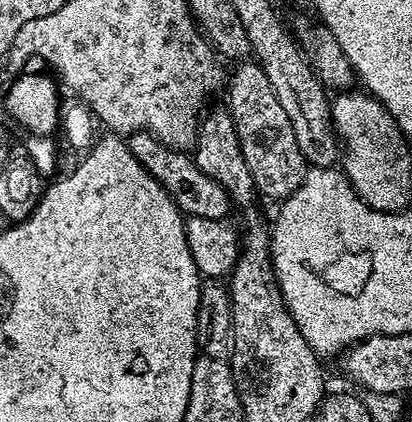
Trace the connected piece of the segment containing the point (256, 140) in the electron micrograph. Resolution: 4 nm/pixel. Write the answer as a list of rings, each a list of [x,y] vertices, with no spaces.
[[[243,62],[236,68],[239,69],[232,76],[230,73],[225,88],[225,104],[235,123],[241,154],[245,154],[245,166],[249,166],[249,174],[253,174],[255,190],[260,197],[268,196],[274,202],[282,202],[295,193],[307,177],[307,159],[301,154],[301,146],[297,146],[293,126],[281,102],[277,102],[277,94],[273,94],[265,70],[254,62]]]

